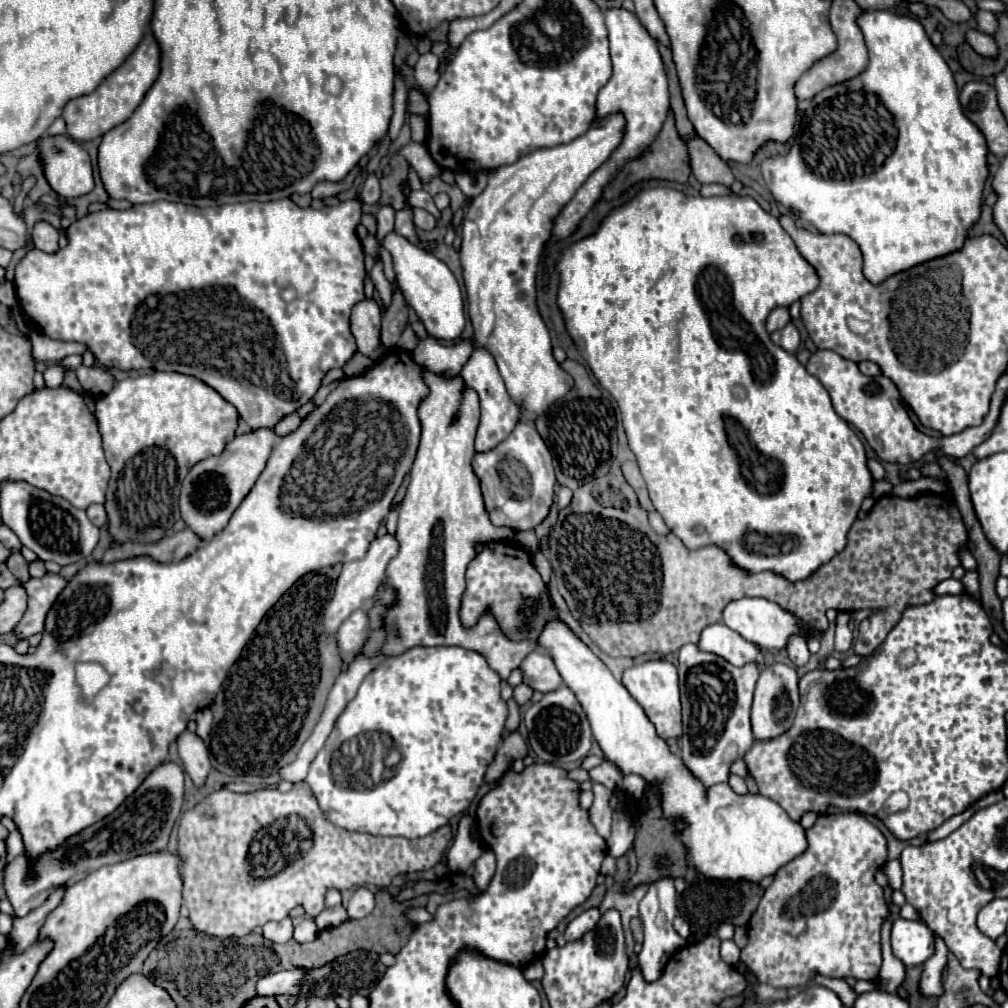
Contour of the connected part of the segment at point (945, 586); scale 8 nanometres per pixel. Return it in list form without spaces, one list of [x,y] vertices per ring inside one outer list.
[[[948,578],[936,586],[936,594],[964,594],[964,584],[956,578]]]

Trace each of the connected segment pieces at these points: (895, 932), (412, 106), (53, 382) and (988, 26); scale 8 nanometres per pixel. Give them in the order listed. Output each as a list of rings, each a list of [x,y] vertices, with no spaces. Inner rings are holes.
[[[896,918],[892,928],[892,952],[904,966],[924,964],[934,954],[934,934],[922,922]]]
[[[410,88],[408,92],[408,112],[428,120],[428,98],[418,88]]]
[[[56,366],[56,370],[46,370],[44,372],[46,386],[48,388],[60,388],[62,386],[62,380],[64,380],[64,374],[66,374],[66,368],[64,366]]]
[[[978,10],[978,12],[974,14],[974,20],[976,20],[976,24],[978,24],[978,30],[982,30],[982,32],[992,34],[994,30],[998,30],[998,22],[996,22],[996,16],[994,16],[992,12]]]

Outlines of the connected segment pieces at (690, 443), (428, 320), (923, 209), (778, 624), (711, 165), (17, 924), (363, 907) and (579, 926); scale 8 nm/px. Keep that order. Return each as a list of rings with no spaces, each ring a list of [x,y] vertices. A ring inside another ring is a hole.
[[[644,188],[640,190],[632,200],[628,200],[626,204],[614,208],[608,216],[602,218],[598,230],[574,244],[570,244],[568,248],[564,248],[556,260],[556,272],[558,272],[558,278],[560,278],[560,284],[558,284],[558,308],[564,316],[564,326],[566,326],[566,332],[570,334],[570,338],[574,340],[576,344],[576,350],[580,352],[580,356],[588,362],[592,374],[596,376],[596,380],[600,382],[602,388],[606,388],[614,400],[618,402],[620,406],[620,412],[622,412],[622,424],[624,424],[624,430],[626,430],[626,436],[628,436],[628,444],[630,444],[630,450],[634,452],[636,460],[638,460],[638,466],[640,466],[640,472],[642,472],[642,478],[648,486],[648,492],[650,492],[650,500],[654,504],[654,508],[660,512],[660,516],[664,518],[666,526],[670,528],[670,532],[674,532],[686,548],[690,550],[696,550],[696,548],[702,548],[702,546],[710,546],[710,544],[716,544],[720,546],[722,550],[726,550],[732,558],[732,562],[736,566],[742,566],[744,570],[750,570],[750,572],[762,572],[762,570],[770,570],[770,572],[776,572],[776,574],[782,574],[784,578],[790,578],[790,582],[796,582],[796,580],[804,580],[808,578],[810,574],[814,574],[814,570],[818,570],[818,566],[822,566],[822,562],[828,562],[834,554],[838,554],[838,550],[842,550],[842,546],[846,546],[846,534],[850,530],[850,526],[854,524],[856,520],[856,514],[860,510],[860,504],[866,496],[870,496],[872,492],[872,476],[870,476],[870,470],[866,466],[866,452],[864,452],[864,446],[860,442],[860,438],[854,434],[854,430],[848,426],[848,422],[844,422],[832,408],[832,402],[830,402],[830,394],[826,392],[826,388],[818,382],[818,378],[814,378],[812,374],[806,372],[806,368],[796,360],[794,354],[788,354],[786,350],[782,350],[780,346],[776,346],[772,340],[770,340],[770,334],[766,332],[766,316],[770,314],[770,310],[778,308],[778,306],[790,306],[792,302],[800,300],[802,296],[810,294],[816,286],[818,286],[818,276],[814,274],[814,268],[798,254],[792,238],[784,232],[784,228],[780,226],[780,222],[766,210],[760,208],[760,204],[756,200],[752,200],[750,196],[714,196],[714,198],[702,198],[702,196],[686,196],[674,188]]]
[[[390,232],[384,238],[384,248],[392,254],[392,266],[396,272],[396,286],[400,288],[404,300],[414,308],[422,324],[426,326],[426,332],[434,338],[454,340],[464,330],[464,302],[460,286],[450,272],[450,268],[438,260],[432,252],[412,244],[404,236]]]
[[[862,10],[862,14],[858,16],[856,22],[864,34],[866,48],[868,48],[870,60],[868,60],[866,70],[846,82],[824,88],[822,92],[818,92],[812,98],[808,110],[804,112],[804,116],[800,120],[800,126],[796,132],[796,146],[790,146],[790,150],[786,154],[766,158],[762,162],[762,176],[764,176],[768,190],[772,192],[774,200],[778,204],[782,204],[784,208],[788,208],[792,214],[796,214],[798,218],[814,224],[818,232],[850,236],[862,250],[864,276],[872,284],[880,284],[890,274],[896,274],[898,270],[908,270],[910,266],[916,266],[918,262],[926,262],[926,258],[938,258],[938,254],[950,254],[950,250],[958,250],[958,246],[962,246],[962,242],[966,240],[966,230],[980,216],[982,190],[984,190],[984,182],[988,178],[988,166],[986,166],[988,148],[986,148],[984,134],[978,130],[978,126],[974,126],[974,122],[970,122],[964,116],[962,106],[958,102],[958,88],[956,88],[954,76],[952,76],[948,64],[944,62],[942,54],[938,52],[938,48],[926,36],[920,20],[916,20],[912,16],[898,16],[892,10]]]
[[[738,598],[726,604],[722,612],[722,622],[738,632],[744,640],[760,646],[760,648],[770,648],[770,650],[782,650],[790,638],[790,634],[800,634],[800,622],[794,618],[794,614],[784,612],[778,604],[766,600],[766,598]]]
[[[702,138],[686,140],[690,152],[692,174],[700,184],[724,184],[730,186],[734,182],[734,174],[726,160],[722,160]]]
[[[56,888],[46,898],[46,902],[42,906],[34,908],[24,918],[16,918],[14,920],[14,928],[12,928],[12,932],[8,936],[16,936],[18,950],[26,950],[26,946],[30,946],[38,938],[38,932],[40,932],[46,916],[62,902],[62,896],[64,896],[64,888]]]
[[[364,886],[356,888],[356,892],[352,894],[350,904],[348,904],[346,910],[348,910],[348,916],[350,916],[352,920],[356,920],[356,918],[366,918],[366,916],[374,910],[374,894],[372,894],[372,890],[368,890],[368,888],[364,888]]]
[[[590,908],[590,910],[582,912],[580,916],[576,916],[576,918],[568,924],[568,928],[566,928],[566,932],[564,932],[564,938],[566,938],[568,942],[580,940],[586,932],[590,932],[590,930],[596,926],[598,920],[600,920],[598,908]]]

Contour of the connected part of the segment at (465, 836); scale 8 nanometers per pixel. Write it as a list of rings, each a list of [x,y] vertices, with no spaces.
[[[464,816],[458,824],[458,836],[452,844],[452,848],[446,854],[448,860],[448,868],[452,872],[468,872],[470,866],[478,860],[478,856],[482,854],[484,846],[480,840],[472,840],[470,836],[470,828],[472,828],[474,818]]]

